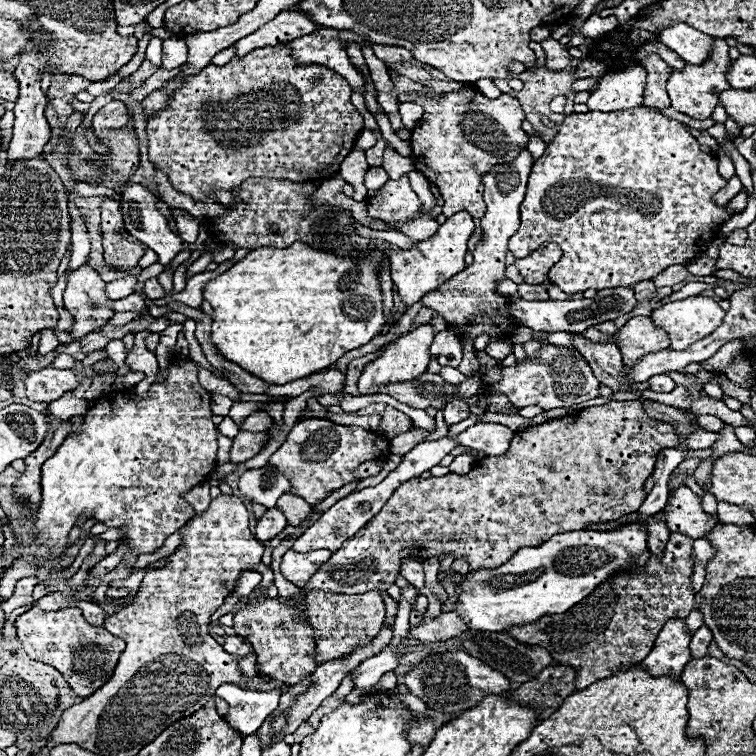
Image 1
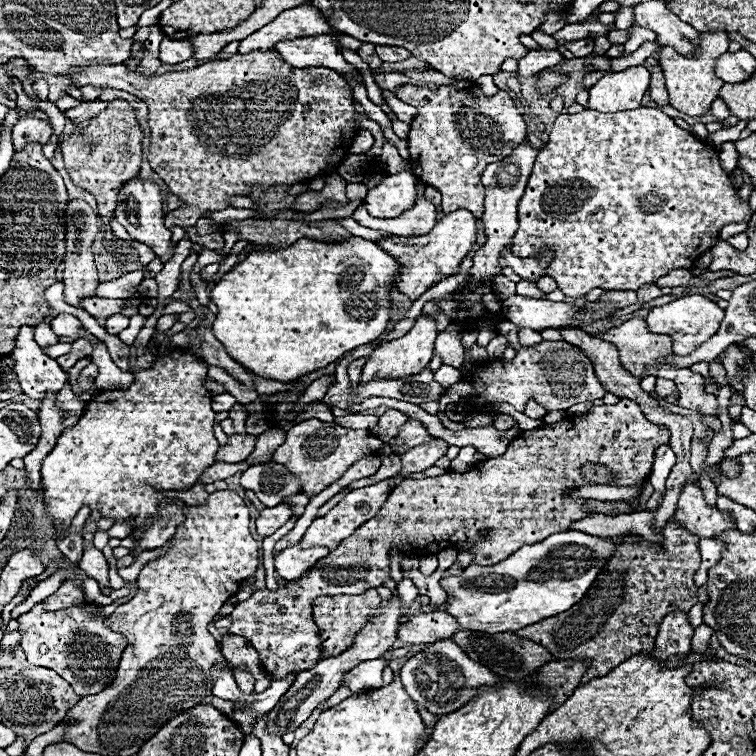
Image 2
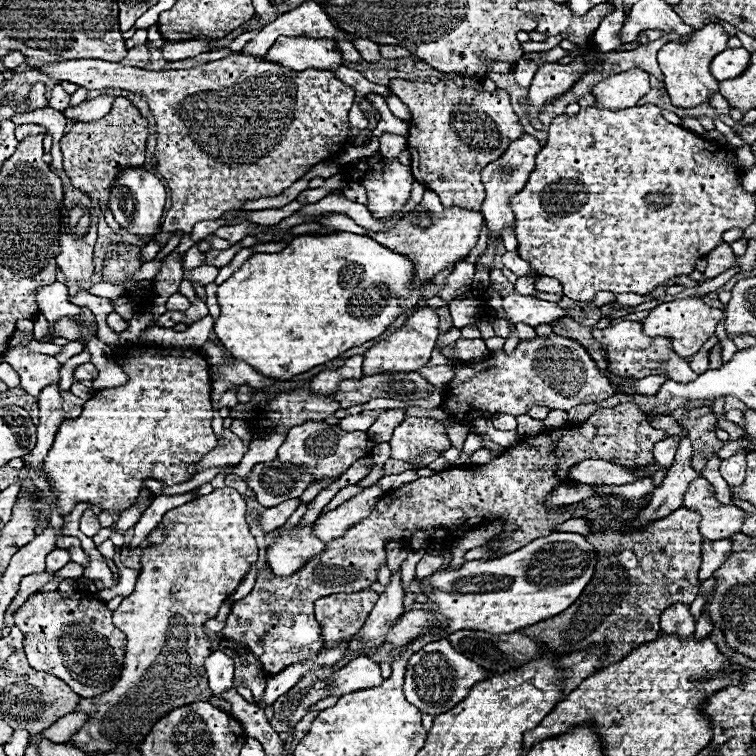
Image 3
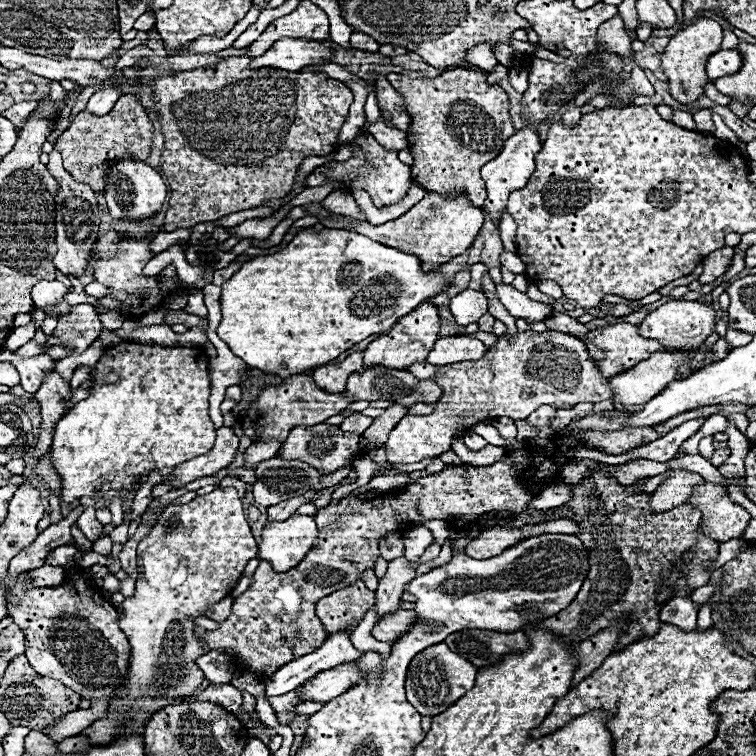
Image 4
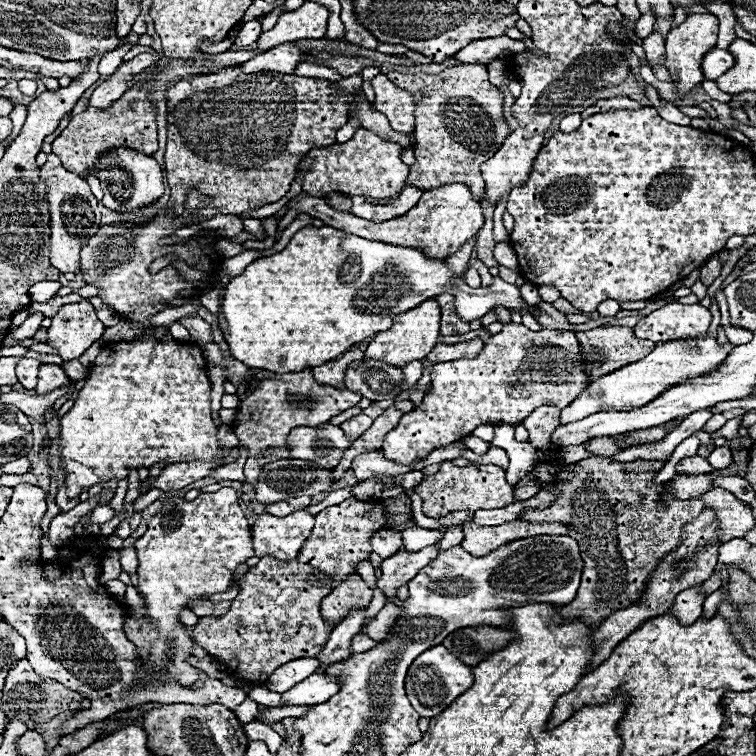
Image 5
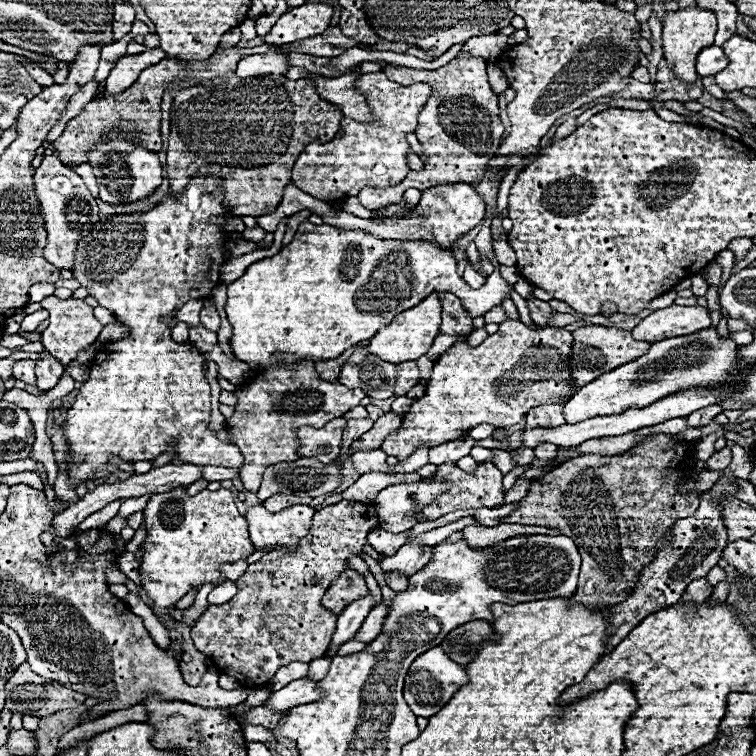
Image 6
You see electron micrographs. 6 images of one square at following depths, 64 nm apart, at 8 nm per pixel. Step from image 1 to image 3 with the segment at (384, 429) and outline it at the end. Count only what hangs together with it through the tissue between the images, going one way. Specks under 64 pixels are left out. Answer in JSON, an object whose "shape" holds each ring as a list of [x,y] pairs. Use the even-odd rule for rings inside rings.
{"shape":[[[386,410],[384,414],[378,416],[378,420],[370,426],[368,436],[376,438],[376,442],[390,442],[394,428],[406,418],[404,410]]]}

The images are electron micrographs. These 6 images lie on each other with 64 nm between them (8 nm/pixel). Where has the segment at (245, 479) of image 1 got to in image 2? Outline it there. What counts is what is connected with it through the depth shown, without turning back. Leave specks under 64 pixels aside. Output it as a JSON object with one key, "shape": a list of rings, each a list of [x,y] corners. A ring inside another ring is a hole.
{"shape":[[[266,462],[248,468],[240,476],[240,486],[244,490],[252,490],[258,496],[258,500],[268,508],[278,506],[284,496],[300,492],[296,476],[288,474],[284,466],[276,462]]]}

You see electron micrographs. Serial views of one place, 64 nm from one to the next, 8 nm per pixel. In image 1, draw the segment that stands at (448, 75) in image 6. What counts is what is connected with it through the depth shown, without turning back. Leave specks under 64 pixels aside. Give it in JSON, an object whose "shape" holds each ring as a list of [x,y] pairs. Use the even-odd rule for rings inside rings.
{"shape":[[[462,88],[438,100],[418,96],[414,102],[424,106],[424,116],[410,138],[416,170],[438,186],[448,218],[462,210],[474,218],[482,218],[486,214],[482,176],[496,164],[512,162],[530,142],[530,134],[522,130],[524,112],[520,102],[508,94],[488,100],[474,88]]]}

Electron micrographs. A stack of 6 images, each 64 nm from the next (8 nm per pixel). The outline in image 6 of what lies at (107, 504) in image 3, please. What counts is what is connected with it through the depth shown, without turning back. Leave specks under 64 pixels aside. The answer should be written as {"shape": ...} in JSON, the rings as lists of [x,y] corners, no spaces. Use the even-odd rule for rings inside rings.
{"shape":[[[200,176],[200,178],[192,178],[188,182],[188,186],[184,188],[184,192],[180,194],[178,200],[172,198],[172,194],[162,202],[158,204],[156,208],[152,208],[150,212],[144,212],[144,214],[116,214],[116,216],[108,216],[104,220],[100,220],[94,230],[82,238],[78,242],[78,250],[76,250],[76,260],[74,260],[74,278],[90,290],[90,294],[98,300],[100,306],[108,308],[118,322],[122,322],[124,326],[130,328],[130,336],[124,338],[124,340],[118,340],[118,342],[108,342],[104,346],[104,352],[102,354],[96,354],[94,362],[90,364],[90,376],[88,380],[82,384],[80,388],[80,394],[76,396],[76,402],[70,406],[70,410],[66,412],[66,420],[64,420],[64,436],[66,436],[66,442],[68,442],[68,454],[72,456],[72,462],[74,466],[68,470],[68,484],[72,488],[78,488],[80,484],[88,482],[88,480],[98,480],[98,478],[106,478],[110,474],[116,474],[120,472],[120,468],[108,464],[110,456],[118,456],[120,460],[124,462],[140,462],[140,460],[156,460],[160,454],[166,452],[168,444],[174,440],[174,458],[176,460],[182,460],[182,462],[192,462],[192,464],[200,464],[200,466],[226,466],[226,468],[242,468],[242,462],[244,462],[244,456],[240,454],[238,448],[234,448],[232,444],[224,444],[216,438],[216,432],[208,428],[210,424],[210,386],[208,386],[208,380],[204,376],[204,358],[200,356],[198,350],[192,350],[188,344],[178,344],[170,338],[170,328],[176,324],[176,320],[170,320],[172,318],[172,312],[178,310],[182,304],[186,304],[188,300],[194,300],[194,298],[206,298],[216,286],[218,286],[218,280],[220,280],[220,266],[226,262],[224,258],[224,252],[222,252],[222,246],[224,242],[228,240],[226,234],[220,230],[220,226],[216,224],[210,224],[210,218],[216,216],[216,214],[224,214],[224,206],[222,206],[222,192],[220,192],[220,178],[218,176]]]}

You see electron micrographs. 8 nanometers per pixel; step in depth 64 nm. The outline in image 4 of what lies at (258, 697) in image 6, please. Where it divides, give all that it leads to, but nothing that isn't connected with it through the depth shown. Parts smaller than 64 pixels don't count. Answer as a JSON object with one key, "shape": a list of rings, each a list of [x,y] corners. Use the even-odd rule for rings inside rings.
{"shape":[[[300,688],[292,690],[292,692],[288,692],[288,694],[282,694],[280,698],[268,698],[268,702],[270,702],[272,708],[276,710],[278,722],[280,722],[282,726],[288,726],[288,724],[298,716],[298,714],[294,712],[294,708],[304,702],[304,700],[298,696],[298,692],[300,692]]]}

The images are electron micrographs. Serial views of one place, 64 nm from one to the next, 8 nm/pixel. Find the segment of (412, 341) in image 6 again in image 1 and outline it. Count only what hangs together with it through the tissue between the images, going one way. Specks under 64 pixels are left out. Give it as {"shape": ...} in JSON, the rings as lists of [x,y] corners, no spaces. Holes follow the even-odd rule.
{"shape":[[[422,324],[420,328],[412,330],[410,334],[400,336],[398,342],[394,342],[394,344],[388,346],[388,348],[384,348],[382,354],[380,354],[376,360],[372,360],[372,362],[364,368],[364,372],[362,372],[360,380],[358,380],[358,390],[360,390],[360,394],[364,394],[364,396],[378,394],[378,388],[380,388],[380,386],[396,384],[396,382],[410,382],[410,380],[414,380],[414,378],[420,378],[420,376],[426,372],[428,362],[430,362],[428,348],[430,348],[432,340],[434,340],[434,332],[432,332],[432,326],[430,326],[430,324]]]}

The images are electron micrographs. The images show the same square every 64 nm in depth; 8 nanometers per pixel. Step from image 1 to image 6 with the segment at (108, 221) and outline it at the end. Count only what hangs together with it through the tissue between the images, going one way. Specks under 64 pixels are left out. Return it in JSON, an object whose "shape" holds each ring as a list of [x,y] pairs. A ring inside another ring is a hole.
{"shape":[[[164,58],[162,62],[152,64],[146,70],[142,70],[140,78],[126,92],[122,92],[118,96],[94,98],[92,102],[88,102],[84,106],[84,110],[66,124],[64,134],[52,142],[58,158],[68,168],[76,168],[80,164],[86,164],[90,148],[94,144],[102,142],[100,138],[104,134],[108,134],[112,130],[112,126],[120,128],[122,138],[126,138],[126,140],[132,138],[132,140],[140,142],[140,146],[144,150],[158,152],[160,146],[162,146],[162,138],[160,138],[160,98],[162,98],[162,90],[166,86],[166,82],[176,80],[176,76],[184,76],[184,68],[186,68],[184,60]]]}

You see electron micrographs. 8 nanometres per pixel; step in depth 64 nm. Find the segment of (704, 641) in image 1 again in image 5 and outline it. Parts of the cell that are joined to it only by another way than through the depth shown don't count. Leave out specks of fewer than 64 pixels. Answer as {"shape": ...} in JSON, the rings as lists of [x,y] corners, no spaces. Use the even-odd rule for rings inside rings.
{"shape":[[[722,588],[716,590],[716,592],[712,592],[712,594],[704,600],[704,604],[702,604],[702,616],[704,616],[706,620],[716,612],[716,606],[720,604],[720,600],[722,600]]]}

